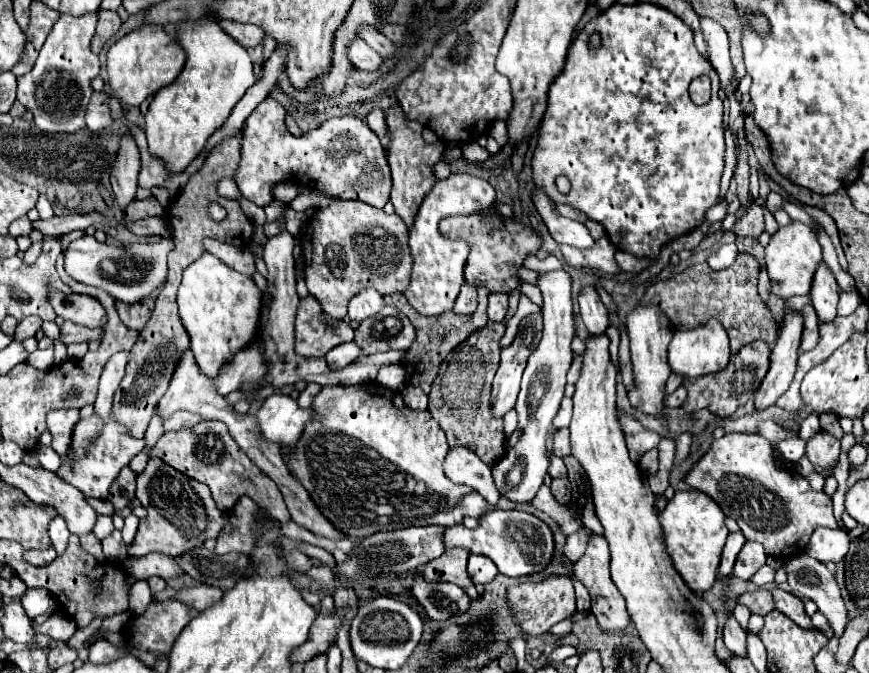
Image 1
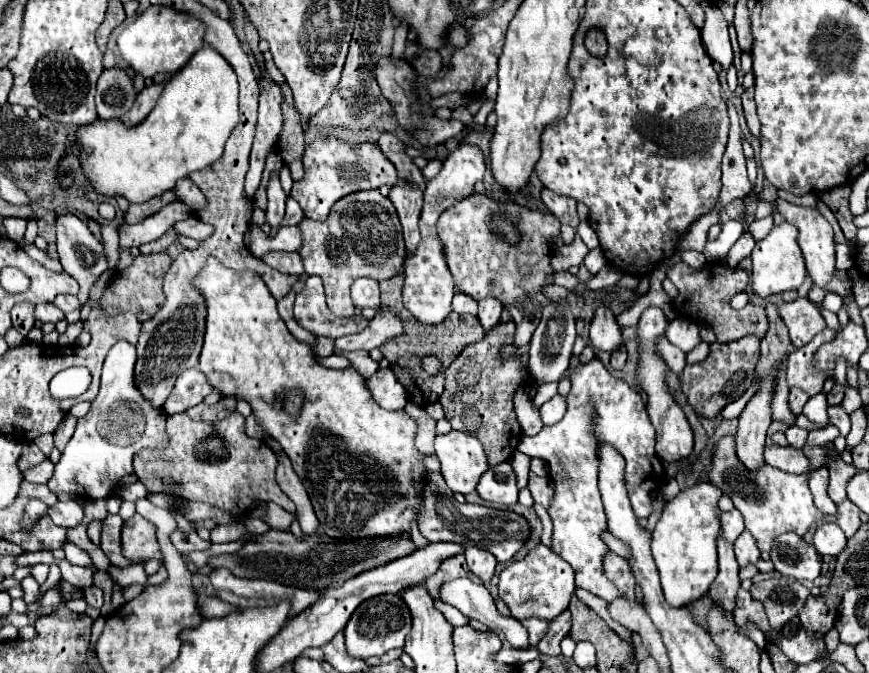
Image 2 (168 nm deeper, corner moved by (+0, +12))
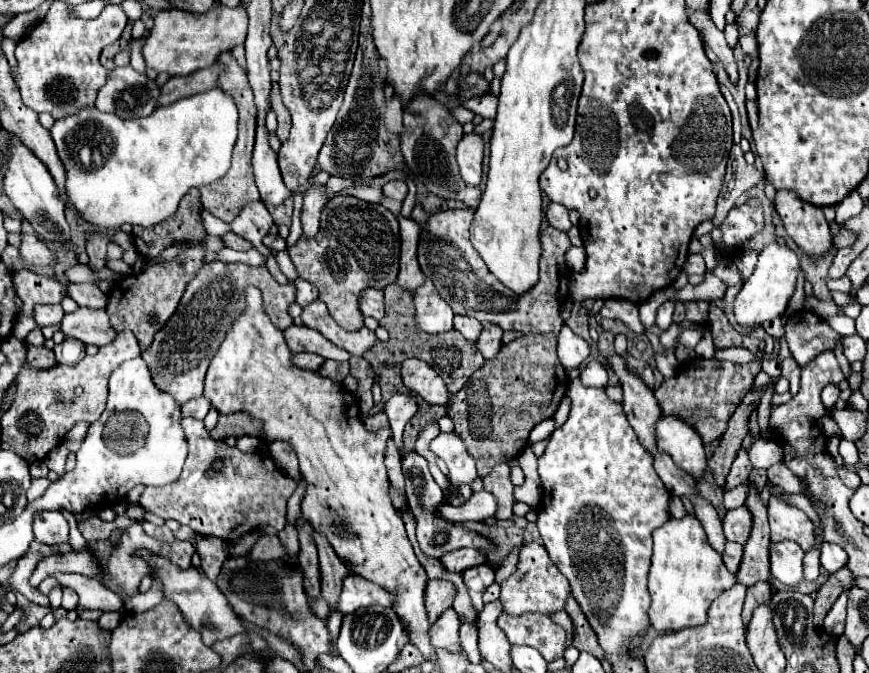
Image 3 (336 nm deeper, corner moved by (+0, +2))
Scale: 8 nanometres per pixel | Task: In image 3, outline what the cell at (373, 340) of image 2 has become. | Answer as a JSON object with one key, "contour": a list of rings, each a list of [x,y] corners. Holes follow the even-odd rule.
{"contour":[[[291,325],[285,329],[285,339],[289,343],[289,349],[293,353],[301,353],[301,351],[311,351],[317,353],[325,359],[333,359],[333,361],[349,361],[349,351],[333,345],[329,339],[325,339],[319,331],[309,329],[305,325]]]}

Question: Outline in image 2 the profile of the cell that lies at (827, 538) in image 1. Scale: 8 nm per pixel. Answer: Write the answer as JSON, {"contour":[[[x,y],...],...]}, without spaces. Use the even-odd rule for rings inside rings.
{"contour":[[[825,523],[815,531],[813,537],[815,549],[825,555],[825,557],[837,557],[843,549],[845,549],[845,535],[841,533],[841,529],[835,523]]]}

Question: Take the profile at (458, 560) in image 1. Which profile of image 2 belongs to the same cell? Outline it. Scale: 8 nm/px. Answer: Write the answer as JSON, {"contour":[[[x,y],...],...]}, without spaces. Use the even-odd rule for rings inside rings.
{"contour":[[[457,555],[457,557],[449,557],[449,561],[443,561],[441,563],[441,569],[429,577],[425,581],[429,593],[433,599],[439,599],[439,591],[441,591],[441,585],[447,583],[447,581],[453,581],[453,579],[459,579],[459,577],[469,577],[469,569],[467,569],[467,563],[465,563],[465,557],[463,555]]]}

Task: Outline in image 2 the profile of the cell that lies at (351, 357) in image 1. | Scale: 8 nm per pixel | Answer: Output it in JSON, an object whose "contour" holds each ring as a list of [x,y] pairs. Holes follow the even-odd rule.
{"contour":[[[317,337],[315,343],[313,343],[313,351],[319,355],[319,357],[329,357],[333,355],[333,339],[329,337]]]}

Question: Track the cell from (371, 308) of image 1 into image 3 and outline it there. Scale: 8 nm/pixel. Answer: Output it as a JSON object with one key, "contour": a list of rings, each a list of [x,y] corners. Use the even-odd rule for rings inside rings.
{"contour":[[[371,287],[365,289],[361,293],[359,307],[361,307],[363,317],[373,317],[373,319],[379,321],[383,317],[383,291],[371,289]]]}

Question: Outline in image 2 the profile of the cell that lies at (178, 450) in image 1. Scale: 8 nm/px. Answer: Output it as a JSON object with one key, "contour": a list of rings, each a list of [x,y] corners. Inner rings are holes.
{"contour":[[[237,411],[217,423],[193,421],[187,413],[177,413],[169,417],[167,433],[169,449],[139,453],[133,461],[135,473],[143,481],[147,493],[175,493],[177,497],[203,501],[237,517],[247,515],[251,503],[255,501],[273,501],[285,511],[295,513],[293,501],[275,481],[275,453],[263,441],[245,435],[245,417]]]}

